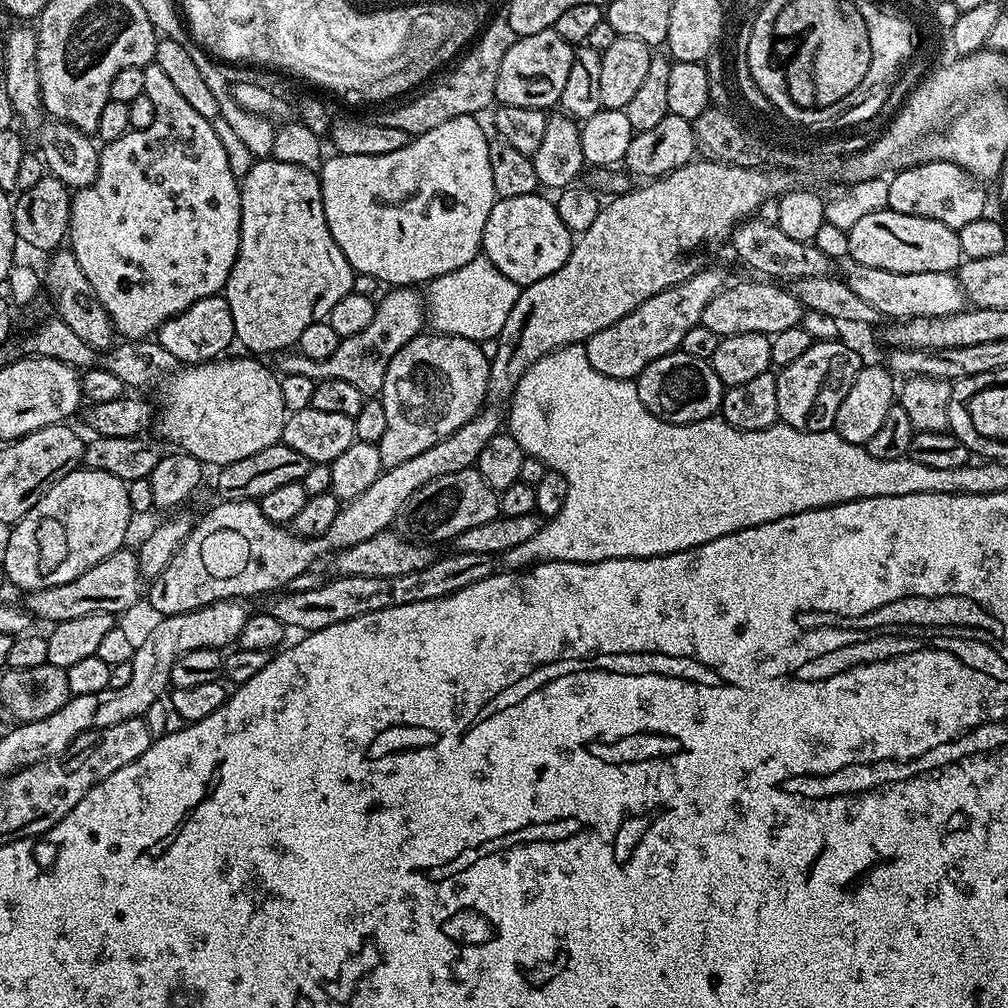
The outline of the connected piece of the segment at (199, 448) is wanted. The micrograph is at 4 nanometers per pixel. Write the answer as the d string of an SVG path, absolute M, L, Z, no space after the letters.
M239 354L240 356L229 355L227 358L217 358L215 360L207 360L205 364L189 364L181 367L179 370L172 373L162 385L164 397L161 398L161 408L158 408L158 424L160 420L159 435L165 441L173 440L175 447L181 452L188 452L194 458L198 458L200 463L205 466L223 466L230 462L238 462L238 458L250 458L250 454L258 454L258 450L266 450L266 446L274 446L280 443L280 435L282 434L282 426L284 425L284 403L282 402L282 390L280 389L280 376L275 371L271 372L266 365L263 364L263 359L253 358L248 354Z

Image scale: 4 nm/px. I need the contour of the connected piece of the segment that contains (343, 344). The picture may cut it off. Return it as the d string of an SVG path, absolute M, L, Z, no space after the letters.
M396 286L384 297L379 297L374 318L358 334L350 334L341 339L338 350L330 354L325 360L311 360L301 356L299 351L292 350L281 355L279 371L285 376L290 374L306 374L312 380L322 381L330 378L342 378L342 382L350 382L358 386L366 398L376 398L384 391L384 379L386 378L386 366L390 366L390 358L406 342L410 342L415 336L421 335L426 328L426 300L420 296L415 287Z

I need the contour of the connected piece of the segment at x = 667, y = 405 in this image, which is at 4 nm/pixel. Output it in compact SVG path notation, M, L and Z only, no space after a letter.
M679 350L650 362L650 366L635 377L634 383L642 406L646 406L646 410L659 420L671 424L693 424L713 419L719 413L726 391L726 385L720 381L718 374L714 374L709 361L690 358L690 354Z

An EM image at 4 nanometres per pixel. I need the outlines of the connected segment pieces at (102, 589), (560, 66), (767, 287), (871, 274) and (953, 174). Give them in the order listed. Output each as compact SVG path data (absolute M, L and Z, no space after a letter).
M125 546L119 552L110 554L102 562L90 566L78 578L62 582L62 586L50 586L37 592L29 592L23 598L23 607L37 621L48 620L52 624L66 622L70 618L82 618L82 614L111 612L119 614L142 600L142 577L139 572L139 558L131 547Z
M553 28L517 38L514 46L506 50L502 66L498 66L496 100L505 108L555 109L562 98L562 89L566 87L566 78L570 75L573 51L573 45L568 44L566 38L558 38Z
M764 278L752 279L756 280L748 280L745 284L729 283L718 294L714 294L710 302L706 302L706 310L702 310L700 319L706 330L714 330L714 334L722 338L738 334L762 334L771 338L782 330L795 328L801 323L806 310L798 298L794 298L791 290Z
M849 263L846 283L858 298L874 306L881 317L903 322L910 318L934 318L965 311L966 297L959 279L951 272L923 272L922 274L898 274L894 270L878 270L874 266Z
M931 160L901 169L896 177L888 180L888 207L892 211L914 214L918 218L934 218L934 222L942 222L957 230L966 226L966 222L974 222L985 215L984 207L988 204L985 185L962 166L950 160Z

